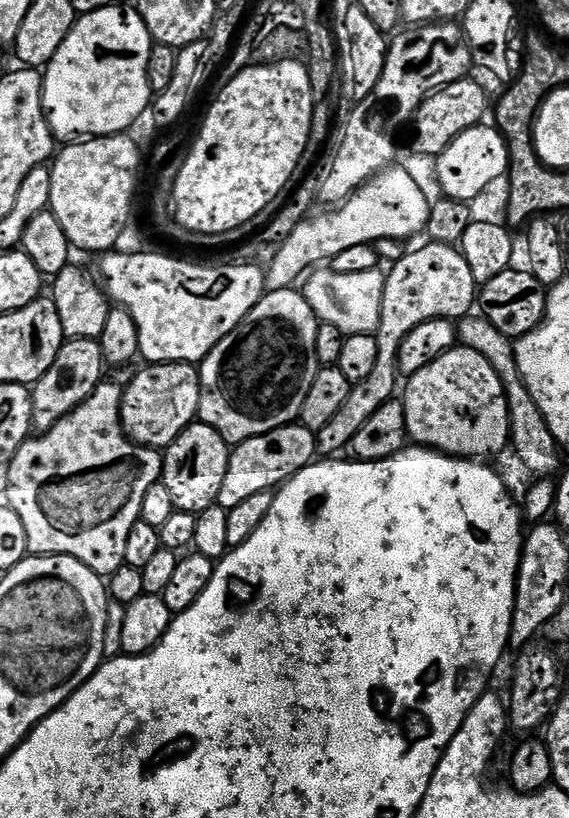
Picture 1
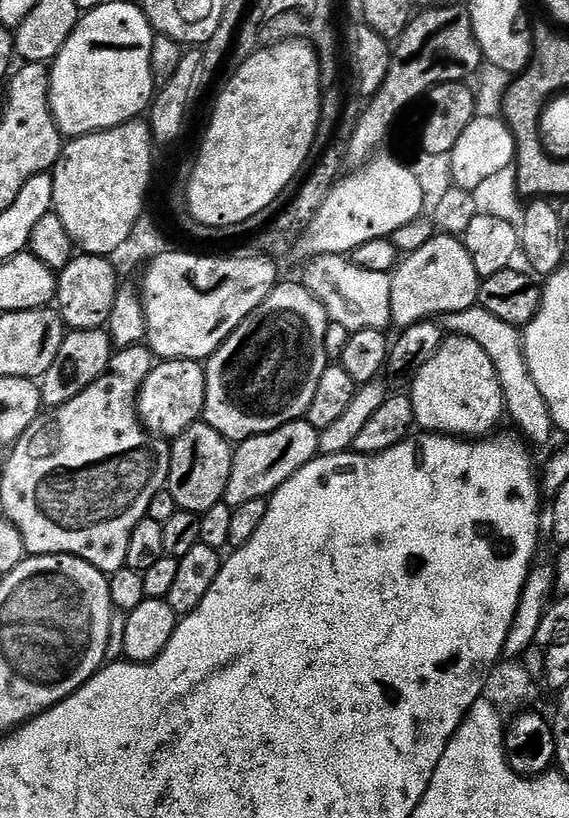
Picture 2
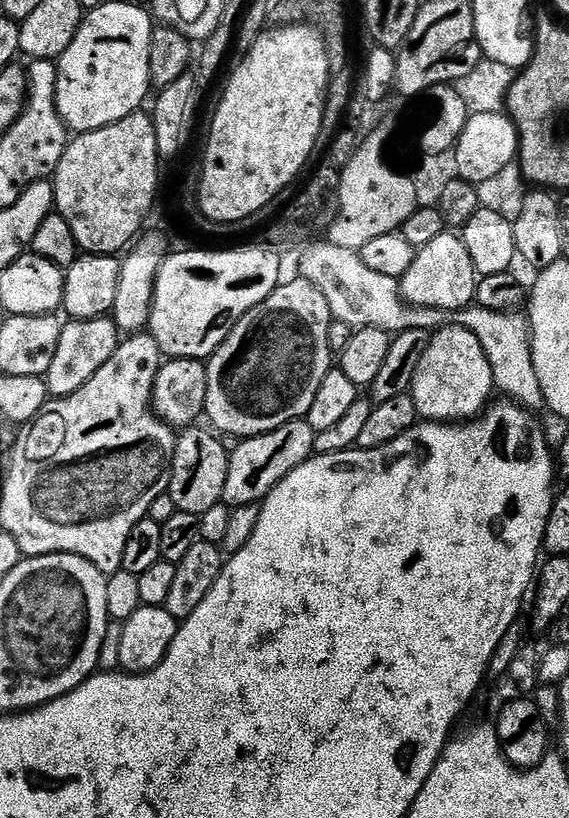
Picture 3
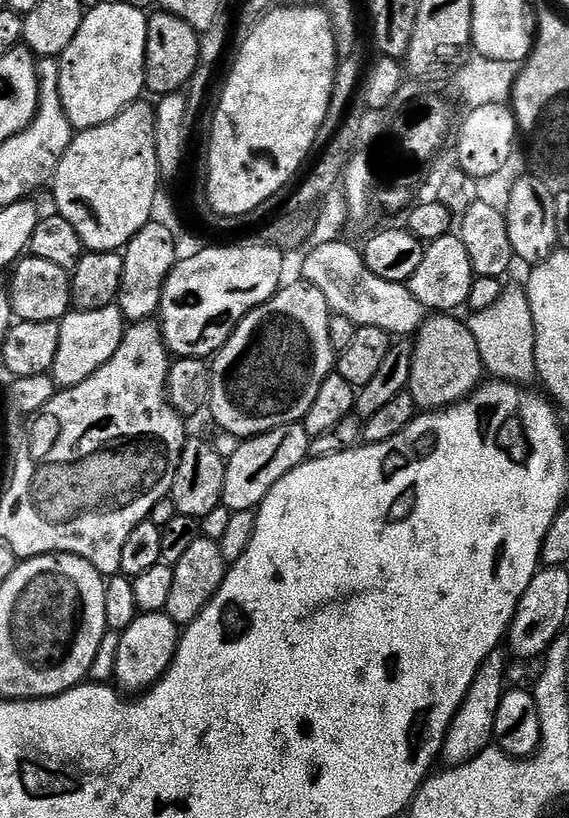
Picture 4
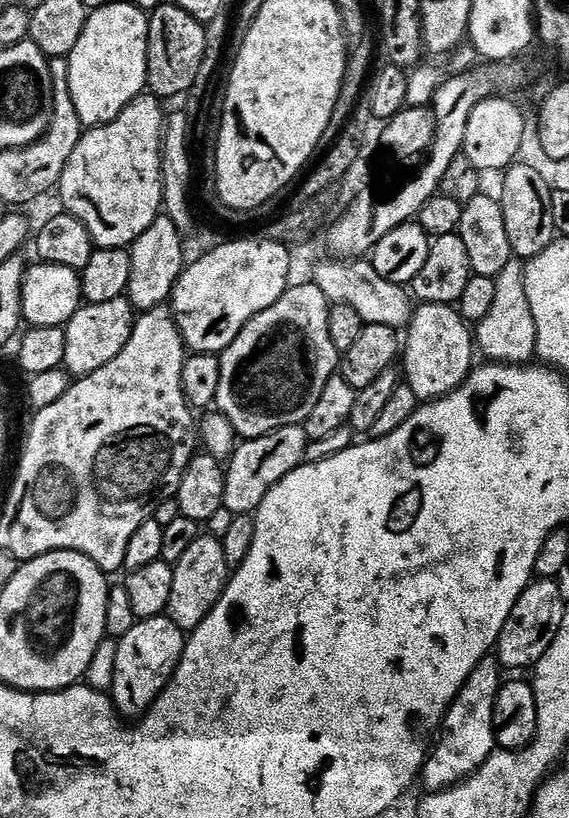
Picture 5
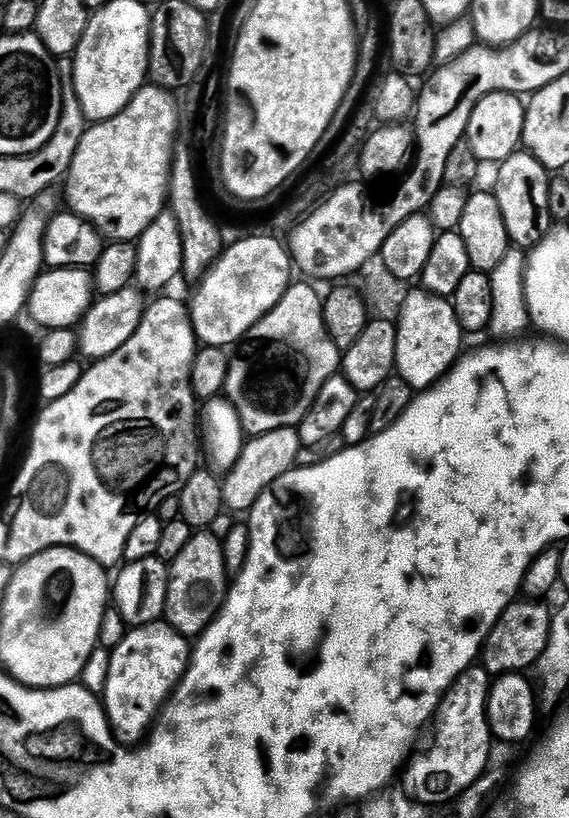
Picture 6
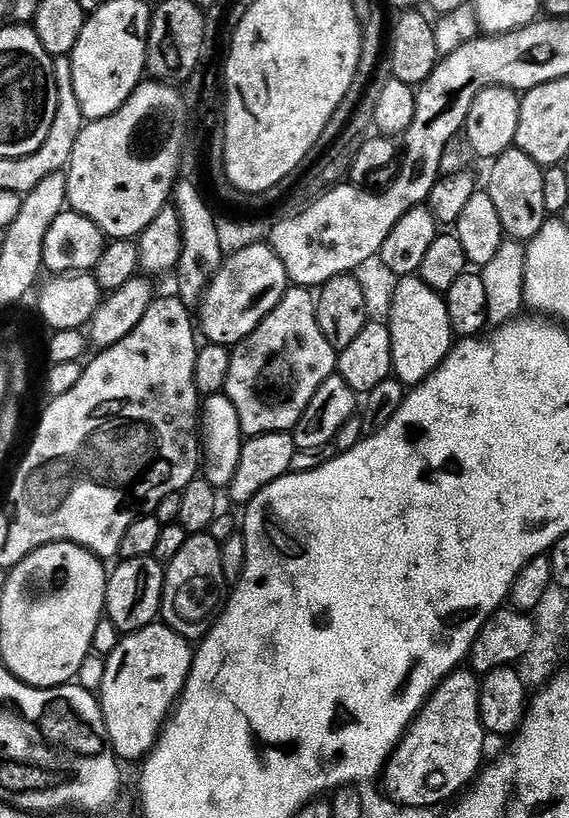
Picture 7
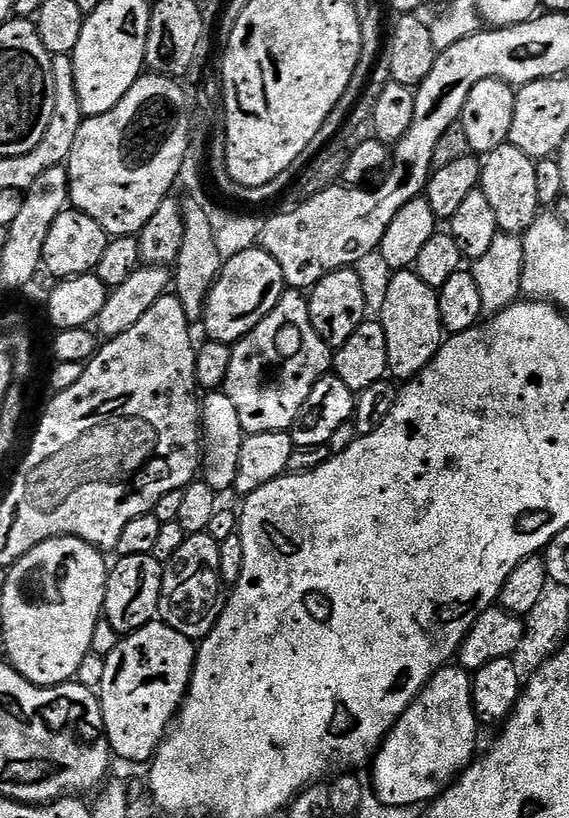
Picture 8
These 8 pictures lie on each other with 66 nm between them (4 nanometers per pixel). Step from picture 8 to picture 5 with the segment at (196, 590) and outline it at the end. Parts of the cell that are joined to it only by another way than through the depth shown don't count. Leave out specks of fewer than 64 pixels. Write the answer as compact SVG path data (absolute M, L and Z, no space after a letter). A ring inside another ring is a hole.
M200 534L196 540L191 542L180 560L174 564L172 570L172 589L170 590L166 614L179 628L185 630L194 629L204 621L208 611L220 600L220 595L224 593L224 586L230 579L230 566L224 557L223 543L215 535L207 535Z

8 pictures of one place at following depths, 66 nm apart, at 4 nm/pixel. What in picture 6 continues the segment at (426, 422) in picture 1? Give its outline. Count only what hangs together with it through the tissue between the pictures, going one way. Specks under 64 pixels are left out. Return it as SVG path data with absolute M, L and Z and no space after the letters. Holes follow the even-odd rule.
M423 290L409 291L396 324L396 333L398 350L395 371L414 390L427 390L444 379L460 359L460 347L466 339L451 299Z

